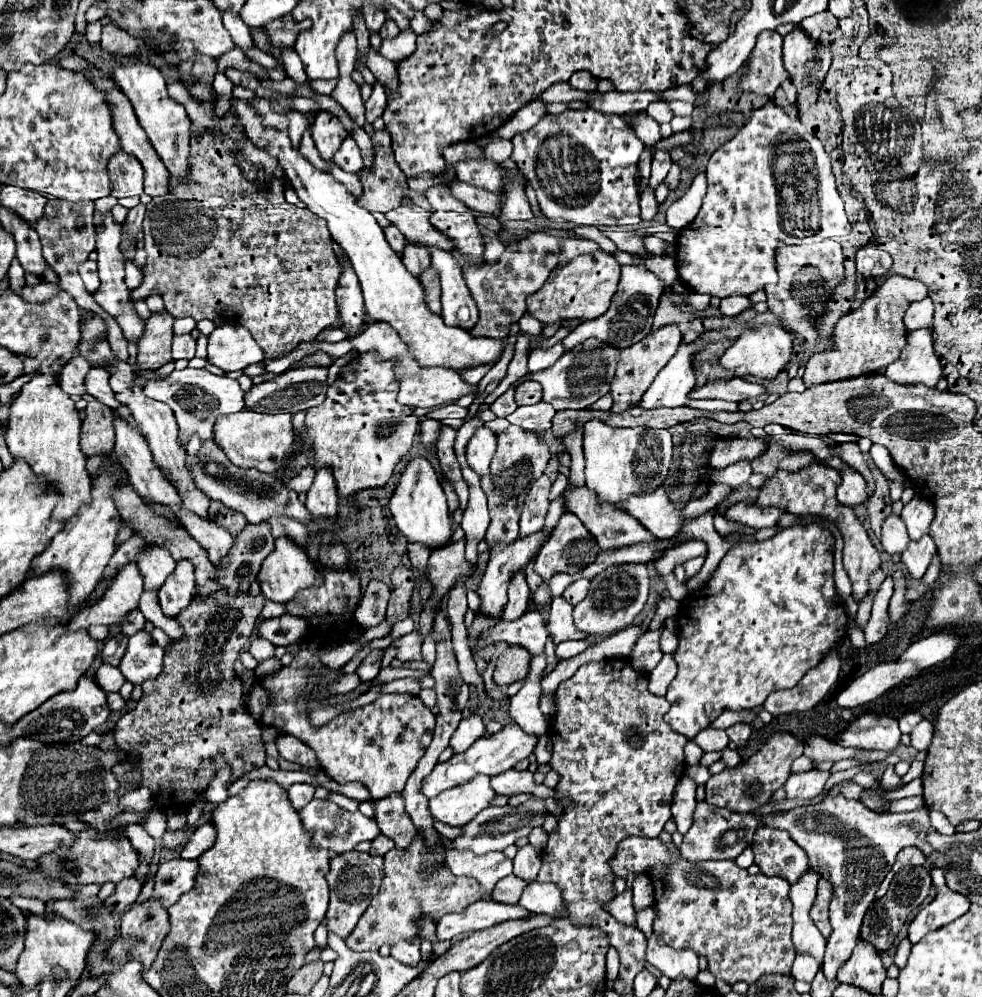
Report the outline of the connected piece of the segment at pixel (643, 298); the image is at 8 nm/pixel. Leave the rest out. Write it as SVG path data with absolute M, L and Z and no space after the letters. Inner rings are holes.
M622 266L622 278L618 284L618 290L612 298L612 304L608 312L596 320L582 322L576 330L572 330L564 340L566 350L574 350L578 344L584 344L588 338L598 338L604 344L610 344L618 350L634 346L636 342L644 340L652 330L652 318L658 306L658 300L662 296L664 288L662 282L644 266Z

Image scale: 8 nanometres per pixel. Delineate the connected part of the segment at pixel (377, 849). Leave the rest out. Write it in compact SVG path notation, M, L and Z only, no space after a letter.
M380 834L376 840L372 840L372 846L370 846L370 854L372 856L384 856L388 850L394 848L394 840Z

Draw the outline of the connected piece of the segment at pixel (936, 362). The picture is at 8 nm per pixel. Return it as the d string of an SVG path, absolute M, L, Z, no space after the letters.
M920 328L908 332L908 344L900 360L886 368L886 378L898 384L924 384L936 386L942 376L940 358L934 352L934 332Z

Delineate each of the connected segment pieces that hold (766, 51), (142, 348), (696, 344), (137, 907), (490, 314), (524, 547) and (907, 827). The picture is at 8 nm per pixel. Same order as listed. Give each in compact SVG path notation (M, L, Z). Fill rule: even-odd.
M765 30L757 39L756 48L748 60L748 72L740 82L740 90L756 90L756 94L770 96L788 78L782 64L782 36L776 30Z
M168 312L152 314L146 320L144 336L138 342L138 364L146 370L158 370L166 362L172 360L170 344L172 344L172 324L174 318Z
M698 338L698 340L690 342L690 344L682 342L680 348L678 348L678 352L674 354L674 358L658 372L656 380L654 380L652 386L646 390L646 394L642 396L640 406L642 406L642 408L660 408L660 406L670 406L670 408L674 408L674 406L685 405L703 410L726 410L732 412L739 410L737 403L725 400L688 400L688 392L696 386L696 374L694 374L694 366L692 366L692 364L694 364L694 356L704 348L704 344L706 344L706 340L702 340L702 338Z
M146 900L134 904L122 918L120 936L130 936L136 940L136 948L130 950L132 958L140 958L144 968L148 968L168 934L168 912L158 904L158 900Z
M534 232L516 242L514 246L508 246L496 262L488 262L486 258L482 258L482 264L474 264L474 260L458 256L458 262L462 264L462 276L480 310L480 320L472 330L474 336L508 336L510 324L518 322L526 314L526 298L538 292L538 288L542 288L544 280L558 264L562 240L564 238L546 232Z
M538 532L534 536L516 540L514 544L496 544L496 548L490 552L492 556L490 556L486 574L476 590L480 596L478 614L494 620L502 618L502 606L506 606L506 600L508 600L506 586L512 574L526 568L526 564L538 552L542 538L544 534Z
M826 796L814 806L800 806L788 812L768 814L762 818L762 824L790 832L792 840L806 850L810 868L826 876L834 886L834 898L830 902L832 936L828 938L826 956L822 962L826 980L834 980L838 968L850 958L850 952L860 938L862 918L872 904L880 882L890 872L896 854L906 846L916 846L926 854L926 868L934 868L934 862L930 858L934 850L926 842L926 832L930 828L928 810L914 810L906 814L876 814L858 800L846 800L844 796Z

